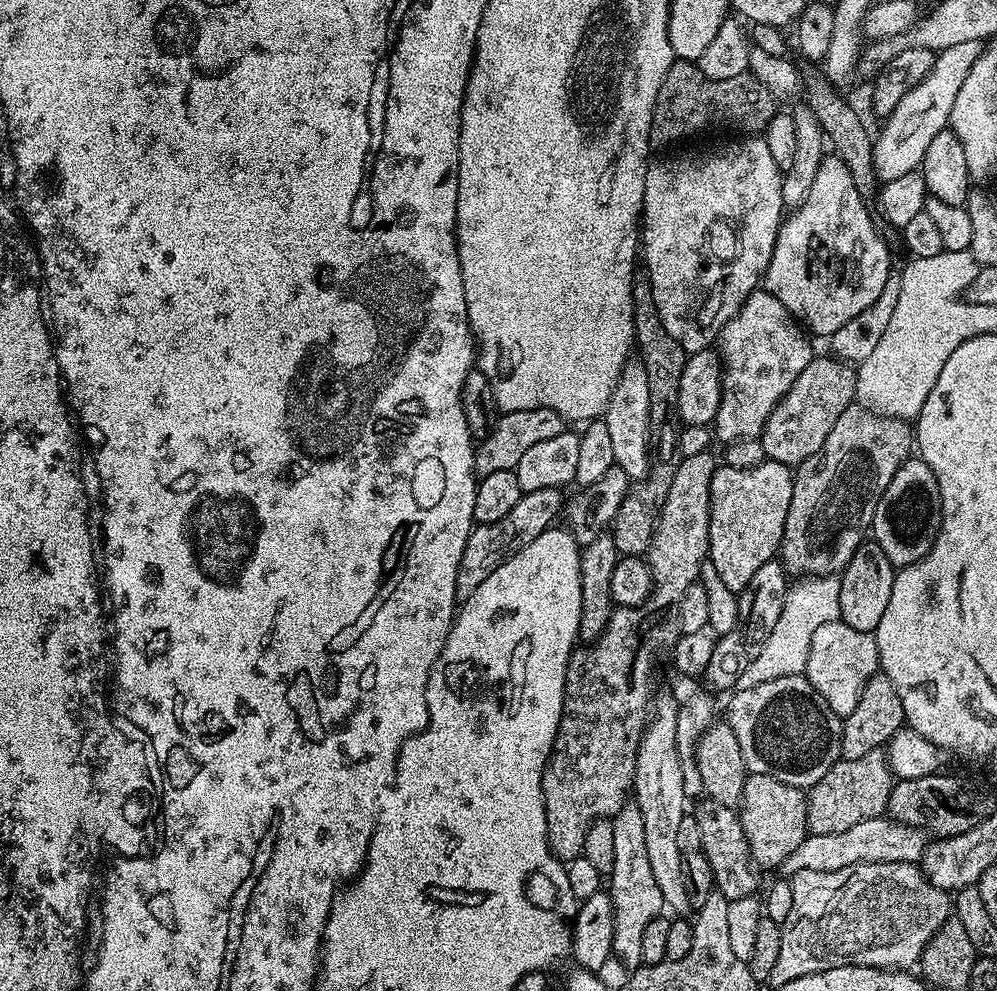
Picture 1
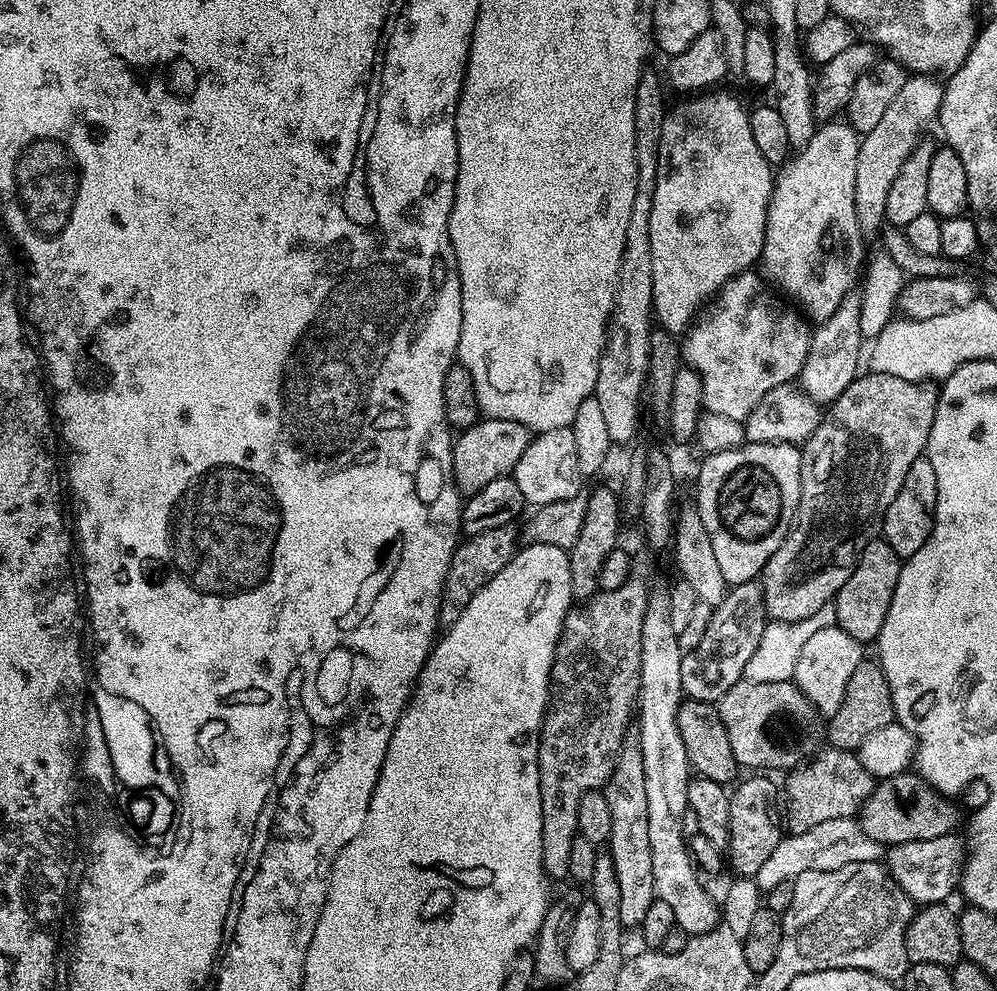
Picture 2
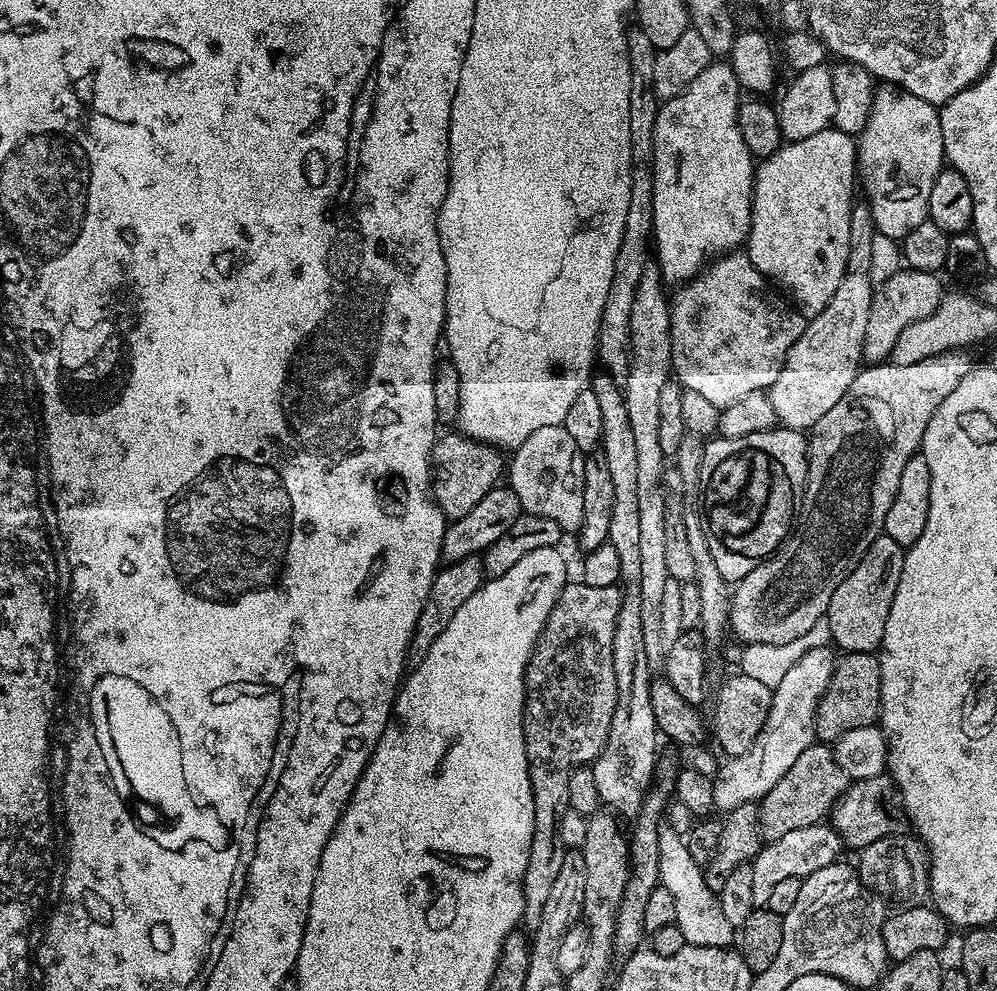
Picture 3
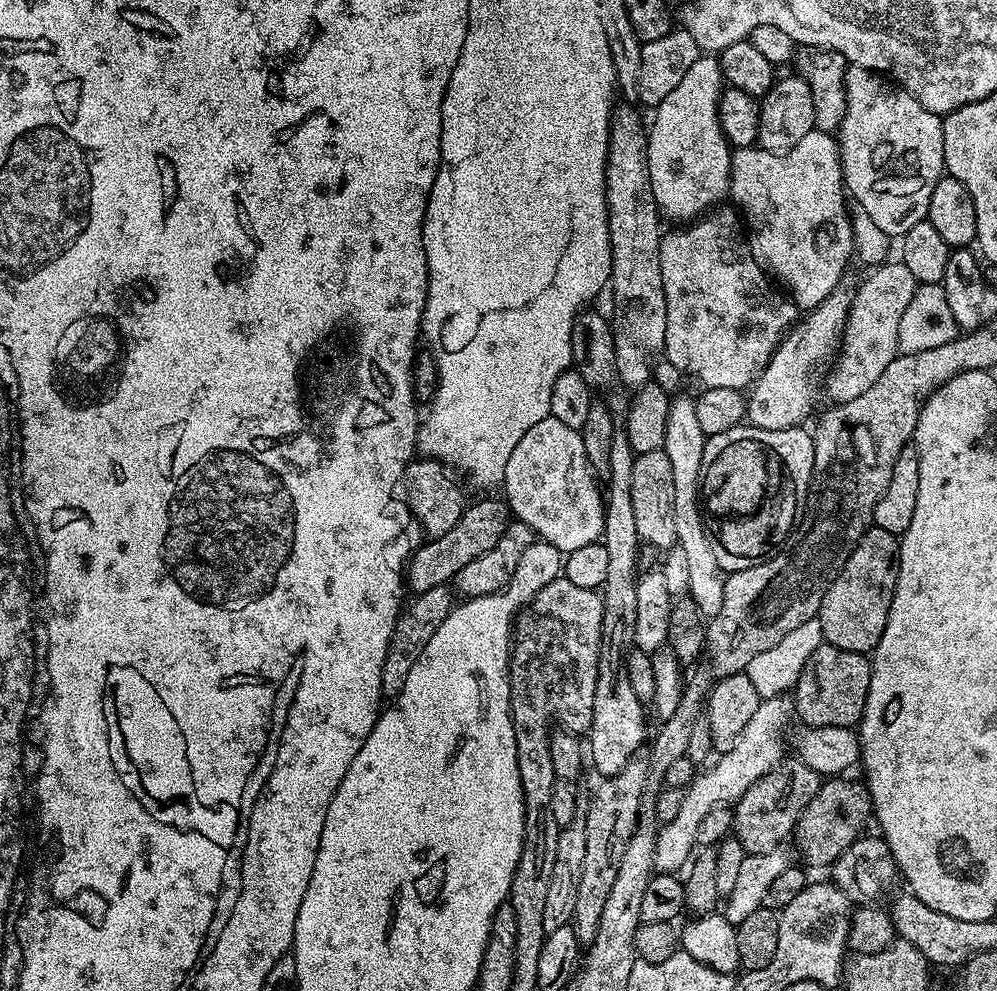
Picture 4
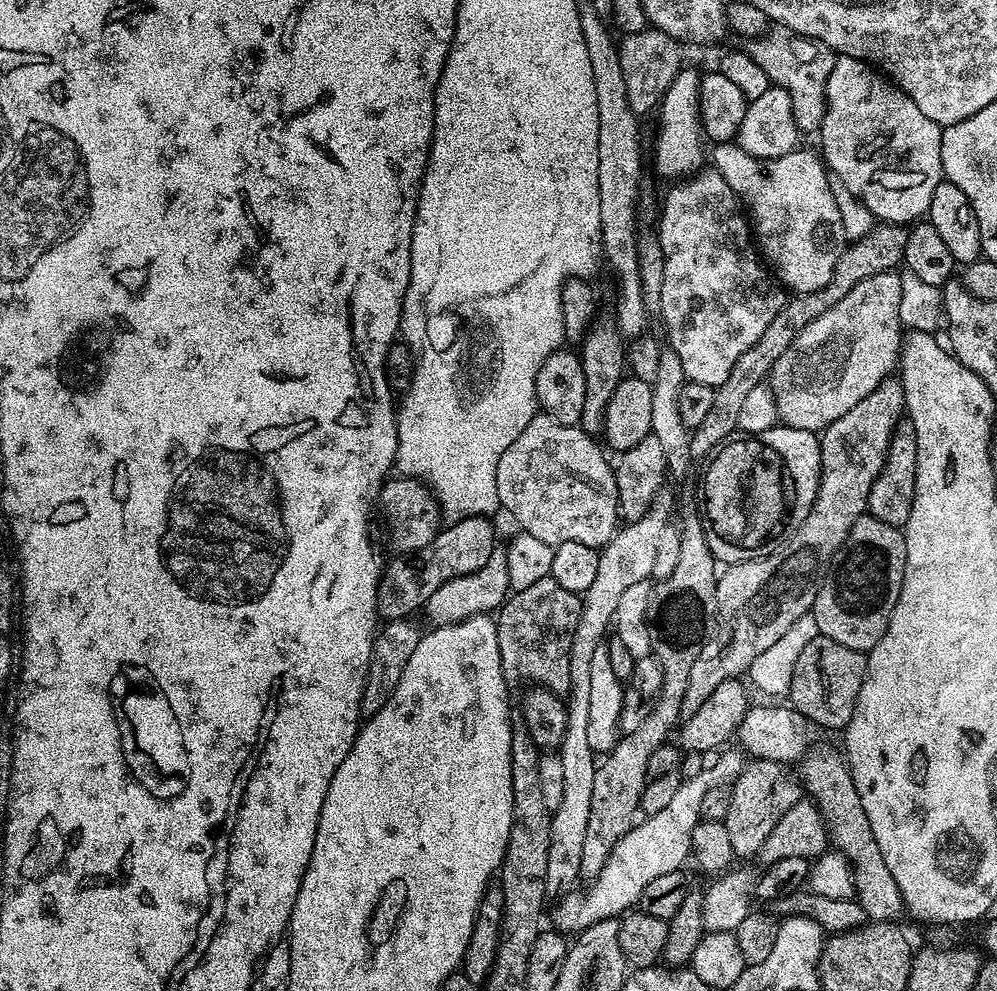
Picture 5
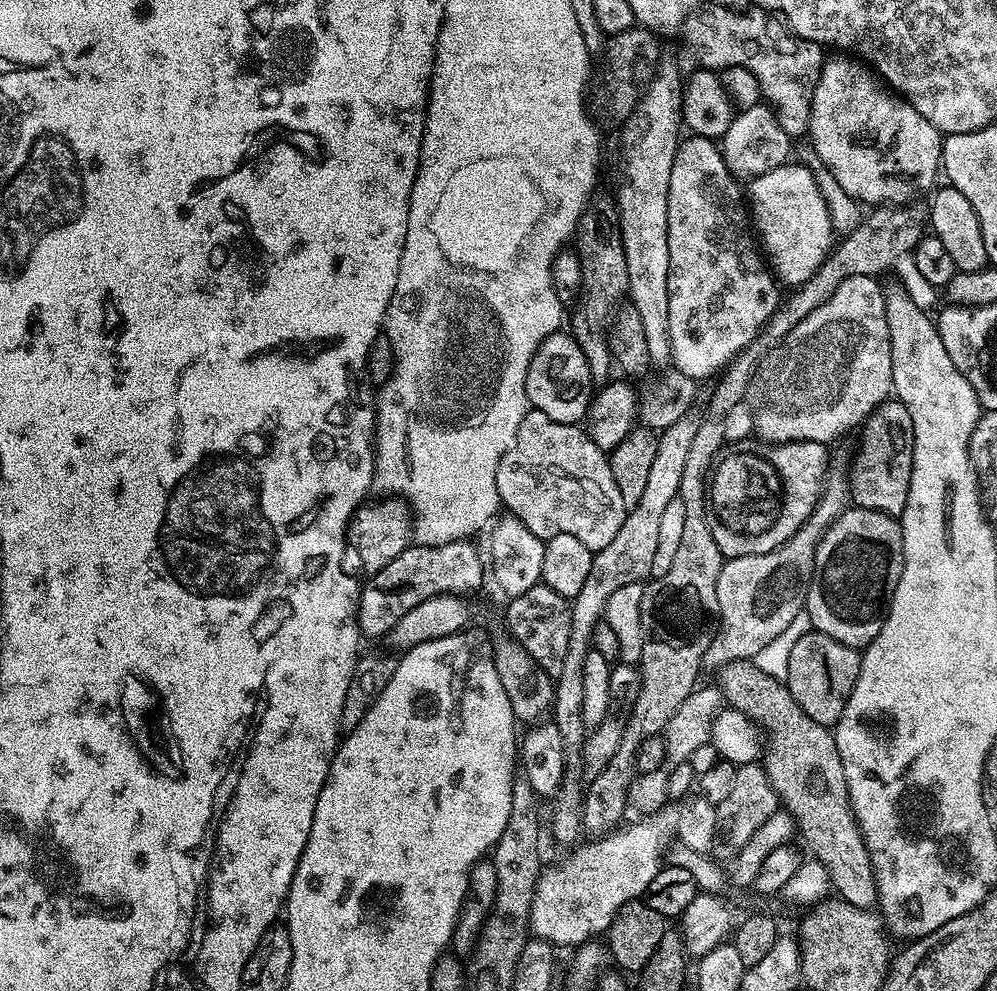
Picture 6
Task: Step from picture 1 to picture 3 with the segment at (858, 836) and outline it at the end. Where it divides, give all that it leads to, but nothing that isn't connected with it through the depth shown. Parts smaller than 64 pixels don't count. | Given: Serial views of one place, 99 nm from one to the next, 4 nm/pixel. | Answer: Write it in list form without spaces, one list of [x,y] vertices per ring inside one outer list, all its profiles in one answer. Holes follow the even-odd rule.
[[[821,822],[814,826],[802,826],[802,830],[790,830],[790,834],[782,834],[782,838],[767,841],[760,852],[751,861],[754,883],[753,909],[765,907],[770,898],[770,890],[774,890],[777,882],[786,878],[803,878],[814,874],[814,870],[822,870],[822,866],[830,866],[841,859],[842,841],[836,829]]]

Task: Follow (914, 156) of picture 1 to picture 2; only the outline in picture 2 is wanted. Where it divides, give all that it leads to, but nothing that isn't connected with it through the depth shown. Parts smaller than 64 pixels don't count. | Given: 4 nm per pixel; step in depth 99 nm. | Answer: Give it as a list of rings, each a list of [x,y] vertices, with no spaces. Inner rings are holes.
[[[928,74],[913,75],[904,83],[902,90],[898,90],[898,95],[894,97],[894,102],[890,102],[886,114],[882,114],[878,126],[874,126],[874,130],[863,133],[858,150],[858,171],[854,174],[854,206],[858,214],[858,226],[865,237],[875,237],[881,231],[882,226],[885,225],[886,198],[890,198],[890,186],[894,186],[894,178],[898,178],[898,170],[902,170],[906,158],[910,158],[910,154],[917,144],[921,143],[923,136],[920,135],[931,124],[933,127],[934,121],[940,115],[940,103],[944,97],[944,84],[936,80],[939,79]]]

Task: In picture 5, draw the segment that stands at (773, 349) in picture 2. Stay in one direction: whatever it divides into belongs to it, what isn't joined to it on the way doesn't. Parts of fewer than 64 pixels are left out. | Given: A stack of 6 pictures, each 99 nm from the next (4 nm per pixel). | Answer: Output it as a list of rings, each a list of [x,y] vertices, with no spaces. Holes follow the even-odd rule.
[[[701,167],[700,171],[673,183],[669,188],[672,189],[664,200],[658,233],[664,255],[658,316],[664,319],[664,328],[668,331],[667,347],[678,354],[685,377],[691,383],[717,389],[722,382],[726,382],[726,378],[730,378],[734,362],[738,362],[738,358],[742,358],[742,354],[746,354],[746,350],[762,338],[766,326],[774,322],[774,314],[784,308],[786,296],[781,285],[766,271],[750,231],[749,217],[742,211],[739,198],[734,190],[730,190],[726,178],[722,178],[717,168]]]

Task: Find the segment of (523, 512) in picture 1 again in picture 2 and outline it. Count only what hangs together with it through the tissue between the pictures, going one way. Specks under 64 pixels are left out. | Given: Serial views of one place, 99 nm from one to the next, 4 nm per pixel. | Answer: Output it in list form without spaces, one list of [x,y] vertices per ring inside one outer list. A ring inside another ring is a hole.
[[[512,524],[461,539],[456,546],[456,553],[450,562],[450,570],[446,574],[444,589],[440,595],[439,623],[447,626],[458,622],[462,610],[470,606],[470,598],[474,598],[474,594],[478,594],[478,590],[482,590],[482,586],[486,586],[486,582],[490,582],[490,578],[494,578],[494,574],[498,574],[498,570],[502,570],[502,566],[506,566],[506,562],[510,562],[517,551],[518,532]]]

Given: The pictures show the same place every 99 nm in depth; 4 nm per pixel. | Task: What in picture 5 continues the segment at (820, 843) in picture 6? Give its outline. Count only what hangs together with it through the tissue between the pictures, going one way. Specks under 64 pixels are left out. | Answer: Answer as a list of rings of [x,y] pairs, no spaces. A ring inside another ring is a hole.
[[[813,747],[799,761],[799,779],[805,793],[814,801],[816,809],[822,814],[825,826],[828,827],[828,838],[835,851],[843,852],[848,857],[855,872],[854,899],[860,904],[867,919],[872,922],[896,922],[899,916],[905,915],[904,899],[898,890],[898,884],[890,875],[886,862],[882,859],[882,850],[874,842],[874,830],[870,830],[870,818],[862,810],[862,798],[854,790],[852,775],[841,753],[832,748]]]

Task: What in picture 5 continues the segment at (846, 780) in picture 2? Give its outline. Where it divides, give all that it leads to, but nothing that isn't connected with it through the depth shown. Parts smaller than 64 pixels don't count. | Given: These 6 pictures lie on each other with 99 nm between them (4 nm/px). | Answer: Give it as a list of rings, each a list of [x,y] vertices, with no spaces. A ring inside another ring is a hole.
[[[759,758],[745,763],[744,769],[730,785],[730,810],[724,819],[726,834],[730,834],[730,846],[733,857],[755,857],[756,852],[770,838],[774,826],[794,802],[802,798],[802,784],[795,775],[792,776],[785,765]]]

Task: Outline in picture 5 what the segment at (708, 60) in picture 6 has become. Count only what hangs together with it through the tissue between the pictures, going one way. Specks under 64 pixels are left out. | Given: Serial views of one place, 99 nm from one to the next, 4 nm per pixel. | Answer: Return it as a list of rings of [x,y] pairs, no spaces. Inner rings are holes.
[[[787,30],[769,31],[766,38],[756,38],[747,45],[747,52],[762,70],[766,70],[769,81],[775,87],[786,90],[790,94],[790,102],[794,106],[794,122],[801,134],[819,133],[822,120],[827,112],[826,82],[830,82],[830,74],[837,71],[838,56],[826,45],[801,38]]]

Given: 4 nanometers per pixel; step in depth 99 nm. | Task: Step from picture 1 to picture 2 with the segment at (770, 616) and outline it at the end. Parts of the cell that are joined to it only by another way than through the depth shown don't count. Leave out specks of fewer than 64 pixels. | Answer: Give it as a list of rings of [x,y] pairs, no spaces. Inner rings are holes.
[[[759,579],[751,580],[745,584],[737,584],[729,591],[728,597],[707,617],[708,625],[693,652],[685,652],[682,658],[682,686],[685,697],[689,700],[706,700],[719,702],[722,694],[730,690],[740,680],[744,679],[746,662],[754,658],[754,650],[758,650],[758,642],[762,642],[762,630],[766,623],[764,611],[764,586]]]

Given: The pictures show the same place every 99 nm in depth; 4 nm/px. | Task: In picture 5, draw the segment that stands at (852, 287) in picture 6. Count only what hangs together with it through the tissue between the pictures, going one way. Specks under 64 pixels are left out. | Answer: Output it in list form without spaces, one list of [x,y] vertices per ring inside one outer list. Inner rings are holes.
[[[895,271],[874,274],[870,278],[862,278],[842,298],[842,302],[834,302],[826,314],[814,318],[786,346],[782,358],[774,362],[768,373],[767,385],[776,399],[776,414],[779,423],[785,428],[810,430],[817,434],[830,426],[830,422],[838,422],[842,414],[846,414],[862,398],[866,398],[875,388],[893,375],[900,359],[902,343],[902,325],[900,322],[900,303],[902,302],[902,282]]]

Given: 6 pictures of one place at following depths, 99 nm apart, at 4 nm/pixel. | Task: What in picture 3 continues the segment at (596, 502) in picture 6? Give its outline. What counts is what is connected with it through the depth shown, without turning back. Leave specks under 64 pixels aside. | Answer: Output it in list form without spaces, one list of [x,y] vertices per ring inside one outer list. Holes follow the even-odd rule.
[[[564,425],[542,426],[542,430],[534,430],[534,434],[530,434],[522,446],[515,448],[511,456],[506,468],[506,480],[512,492],[518,494],[521,509],[529,516],[550,518],[550,522],[554,522],[565,533],[579,533],[582,526],[585,453],[574,446],[574,438],[566,434]]]

